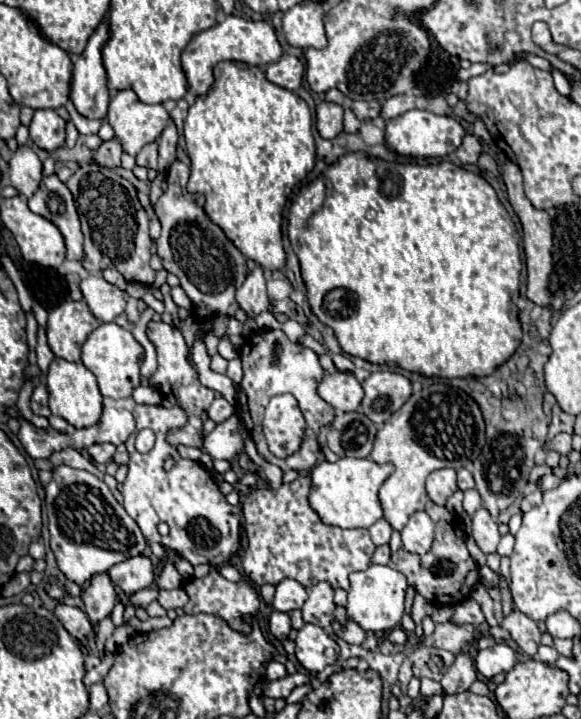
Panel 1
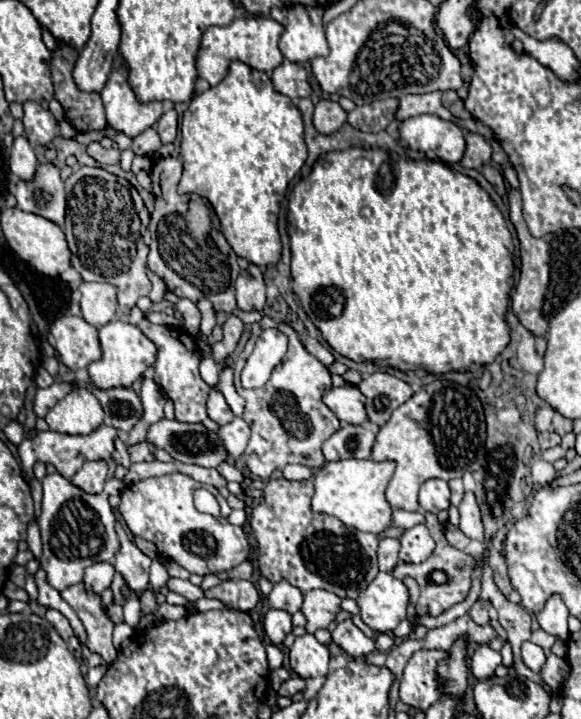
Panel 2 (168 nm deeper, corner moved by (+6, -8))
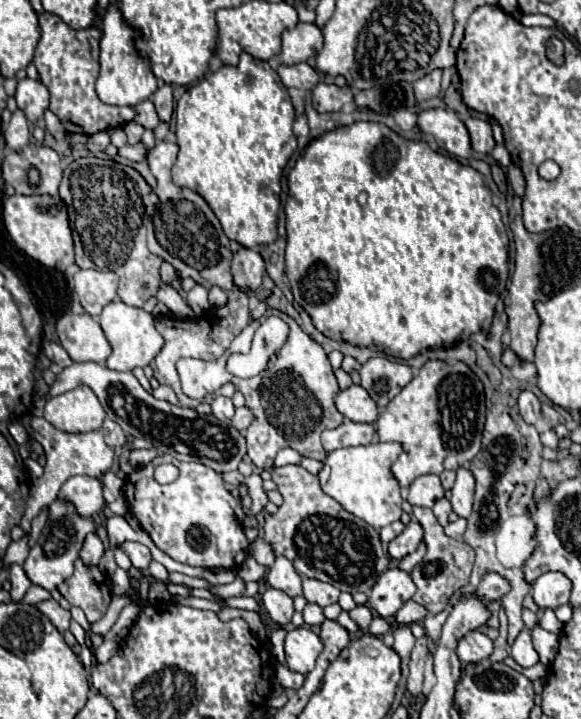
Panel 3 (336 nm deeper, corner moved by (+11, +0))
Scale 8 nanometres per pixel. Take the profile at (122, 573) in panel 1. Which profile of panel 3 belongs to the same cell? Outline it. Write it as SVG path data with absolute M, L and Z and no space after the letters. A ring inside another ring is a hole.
M124 542L124 544L120 544L120 548L132 560L134 568L138 568L138 570L148 568L148 562L152 560L152 556L150 556L150 550L144 544L140 544L140 542Z

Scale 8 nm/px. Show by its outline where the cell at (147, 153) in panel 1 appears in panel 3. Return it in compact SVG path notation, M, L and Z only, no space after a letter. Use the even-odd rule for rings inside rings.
M140 102L140 104L134 108L134 112L136 112L136 116L134 116L132 122L144 126L146 130L154 130L154 128L160 124L160 118L158 118L156 108L154 108L152 102Z

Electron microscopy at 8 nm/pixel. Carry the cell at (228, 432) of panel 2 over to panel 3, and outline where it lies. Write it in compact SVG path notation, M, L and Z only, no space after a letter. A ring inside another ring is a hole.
M236 408L236 414L232 418L232 426L242 432L242 430L246 430L250 426L252 420L254 420L254 416L252 416L252 412L248 408Z

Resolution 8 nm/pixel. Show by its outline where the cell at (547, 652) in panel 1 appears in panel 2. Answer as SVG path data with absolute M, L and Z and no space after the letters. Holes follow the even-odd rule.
M525 642L521 646L521 658L523 658L523 664L533 670L533 672L541 672L543 664L545 664L545 652L541 646L533 644L533 642Z

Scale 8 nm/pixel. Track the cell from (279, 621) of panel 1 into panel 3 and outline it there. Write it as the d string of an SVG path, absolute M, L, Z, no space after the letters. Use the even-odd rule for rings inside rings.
M268 588L264 594L262 594L262 604L270 616L270 620L276 624L276 626L284 626L292 620L292 614L294 614L294 606L292 606L292 598L286 596L284 592L276 590L276 588Z

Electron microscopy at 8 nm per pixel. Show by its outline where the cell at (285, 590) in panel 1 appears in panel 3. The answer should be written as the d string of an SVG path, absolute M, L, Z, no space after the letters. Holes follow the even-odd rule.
M280 556L274 562L274 566L266 574L266 580L272 588L286 592L290 598L296 598L302 594L302 578L296 574L292 562L286 560L284 556Z

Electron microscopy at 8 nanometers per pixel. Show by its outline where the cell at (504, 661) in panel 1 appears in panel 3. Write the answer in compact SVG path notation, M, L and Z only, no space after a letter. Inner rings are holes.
M472 630L468 632L460 642L458 642L458 658L462 662L480 662L484 658L488 658L494 650L494 644L492 640L484 634L484 632L478 632L478 630Z

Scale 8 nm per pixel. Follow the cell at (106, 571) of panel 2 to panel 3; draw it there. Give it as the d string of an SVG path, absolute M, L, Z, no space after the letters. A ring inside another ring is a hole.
M88 534L82 550L80 550L80 558L84 564L88 566L98 566L100 558L104 556L104 544L100 542L100 538L96 534Z

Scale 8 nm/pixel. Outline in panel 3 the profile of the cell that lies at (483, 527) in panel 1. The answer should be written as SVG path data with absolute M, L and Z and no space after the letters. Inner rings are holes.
M460 468L456 472L456 482L452 486L452 510L460 516L460 518L468 518L472 514L472 500L474 500L474 476L470 470Z

